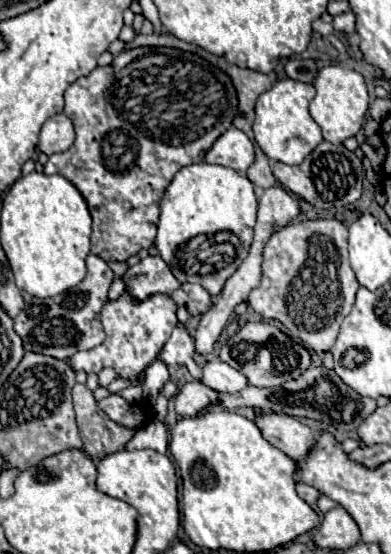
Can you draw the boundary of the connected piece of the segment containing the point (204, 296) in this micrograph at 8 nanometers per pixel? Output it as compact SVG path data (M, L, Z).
M183 284L183 290L187 292L189 296L189 312L195 316L195 314L203 314L209 306L211 306L211 296L207 294L205 288L201 288L199 284Z

